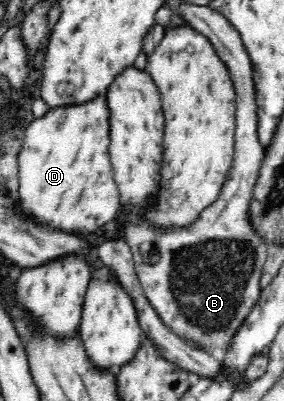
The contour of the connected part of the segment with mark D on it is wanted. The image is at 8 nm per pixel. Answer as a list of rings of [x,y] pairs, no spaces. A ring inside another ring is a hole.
[[[97,94],[94,98],[84,102],[77,102],[76,104],[65,104],[59,107],[50,108],[43,117],[35,118],[24,129],[24,136],[22,137],[21,147],[17,152],[18,163],[18,196],[21,202],[21,208],[25,212],[33,214],[37,222],[45,222],[55,229],[63,230],[65,233],[78,235],[81,233],[83,237],[90,233],[94,233],[97,229],[101,229],[107,222],[115,219],[117,213],[120,211],[120,203],[118,203],[118,189],[114,182],[112,174],[112,165],[110,164],[110,133],[111,129],[111,110],[107,104],[107,95]]]

